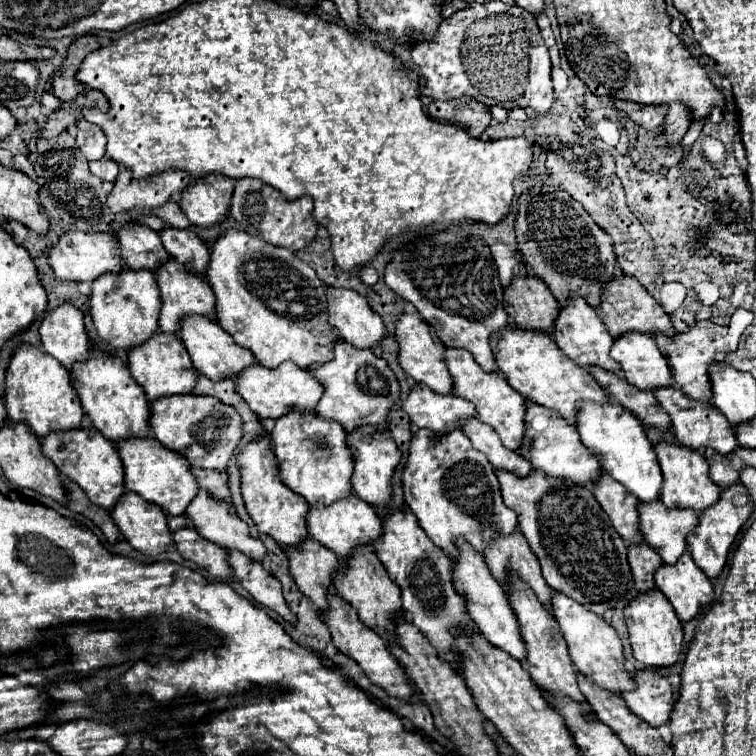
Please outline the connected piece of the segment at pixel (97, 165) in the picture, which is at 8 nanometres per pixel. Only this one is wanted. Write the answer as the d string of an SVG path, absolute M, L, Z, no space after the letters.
M101 159L101 161L91 161L89 169L93 171L93 175L97 175L101 181L115 181L119 167L115 161L111 159Z

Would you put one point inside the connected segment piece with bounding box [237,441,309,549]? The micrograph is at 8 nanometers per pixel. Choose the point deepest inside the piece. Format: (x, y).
(276, 510)

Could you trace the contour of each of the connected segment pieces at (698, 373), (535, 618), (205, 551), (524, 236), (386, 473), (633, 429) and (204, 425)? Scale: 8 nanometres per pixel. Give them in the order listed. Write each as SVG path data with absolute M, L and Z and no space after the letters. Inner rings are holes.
M737 309L729 321L727 327L719 327L719 325L713 325L711 321L701 321L693 327L689 327L687 333L677 333L675 337L665 337L665 335L655 335L655 341L659 345L659 349L665 353L667 361L669 361L669 367L671 367L671 373L673 373L673 379L675 383L679 385L679 389L691 397L693 401L699 401L699 403L707 403L711 405L711 397L713 397L713 391L711 391L711 377L709 377L709 367L715 363L715 361L721 361L721 357L737 351L737 345L739 345L739 337L741 333L745 331L745 327L753 321L753 311L747 311L747 309Z
M511 581L511 585L513 585L513 593L509 595L509 601L511 601L511 607L513 607L517 619L519 619L519 627L521 627L523 639L527 643L527 671L529 671L529 675L545 693L549 693L549 695L563 693L563 695L571 697L573 701L577 701L581 705L581 709L585 709L587 715L593 713L591 705L587 705L587 699L579 691L577 671L573 669L573 661L567 653L567 643L565 643L563 633L559 631L559 625L553 619L551 611L545 609L537 601L535 593L529 587L525 587L525 583Z
M195 529L175 531L173 541L175 541L175 547L183 559L203 567L205 571L209 571L211 577L229 579L233 575L227 551L213 545L211 541L205 541Z
M527 189L519 197L515 233L523 261L561 305L565 305L575 291L593 309L599 309L603 285L615 279L617 261L611 237L597 227L581 203L573 201L563 189Z
M357 429L347 435L347 445L353 449L355 469L351 477L353 491L371 507L387 507L393 495L393 473L401 461L401 451L389 433L377 429Z
M609 401L609 405L581 405L577 429L581 441L599 459L603 471L607 471L615 481L619 481L641 503L659 501L663 473L655 457L653 445L647 439L643 425L637 421L637 417L633 417L633 413L613 401Z
M165 397L153 407L153 435L171 451L187 457L193 467L225 473L235 463L237 445L243 437L243 419L233 405L225 405L215 397Z

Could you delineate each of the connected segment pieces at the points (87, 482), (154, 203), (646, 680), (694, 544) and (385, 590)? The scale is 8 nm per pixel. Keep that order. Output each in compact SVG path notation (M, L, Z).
M71 429L69 433L49 433L43 441L43 453L55 463L55 467L75 481L87 497L105 509L113 509L113 505L125 493L123 487L123 465L121 457L111 441L105 441L97 429Z
M123 169L109 193L107 205L113 213L161 207L171 197L179 197L187 189L189 181L191 177L185 177L185 173L161 173L161 177L153 177L153 181L133 181L129 171Z
M635 671L633 679L637 681L637 689L633 693L625 693L629 709L647 721L651 727L663 727L669 723L669 715L677 703L671 683L657 671Z
M731 485L729 489L723 489L721 499L715 505L707 507L699 515L699 525L687 537L687 543L689 543L689 551L691 551L693 561L703 569L703 573L709 579L715 579L715 577L721 575L721 571L725 567L725 561L727 561L727 555L729 555L729 549L731 549L739 529L749 519L749 515L753 513L753 509L755 509L755 505L753 505L747 489L743 485Z
M361 547L357 549L357 553L351 555L351 559L345 563L345 571L335 575L335 589L347 603L357 609L365 625L375 629L375 633L379 633L389 645L397 641L397 621L405 617L401 607L401 589L387 577L385 567L377 559L373 547Z

